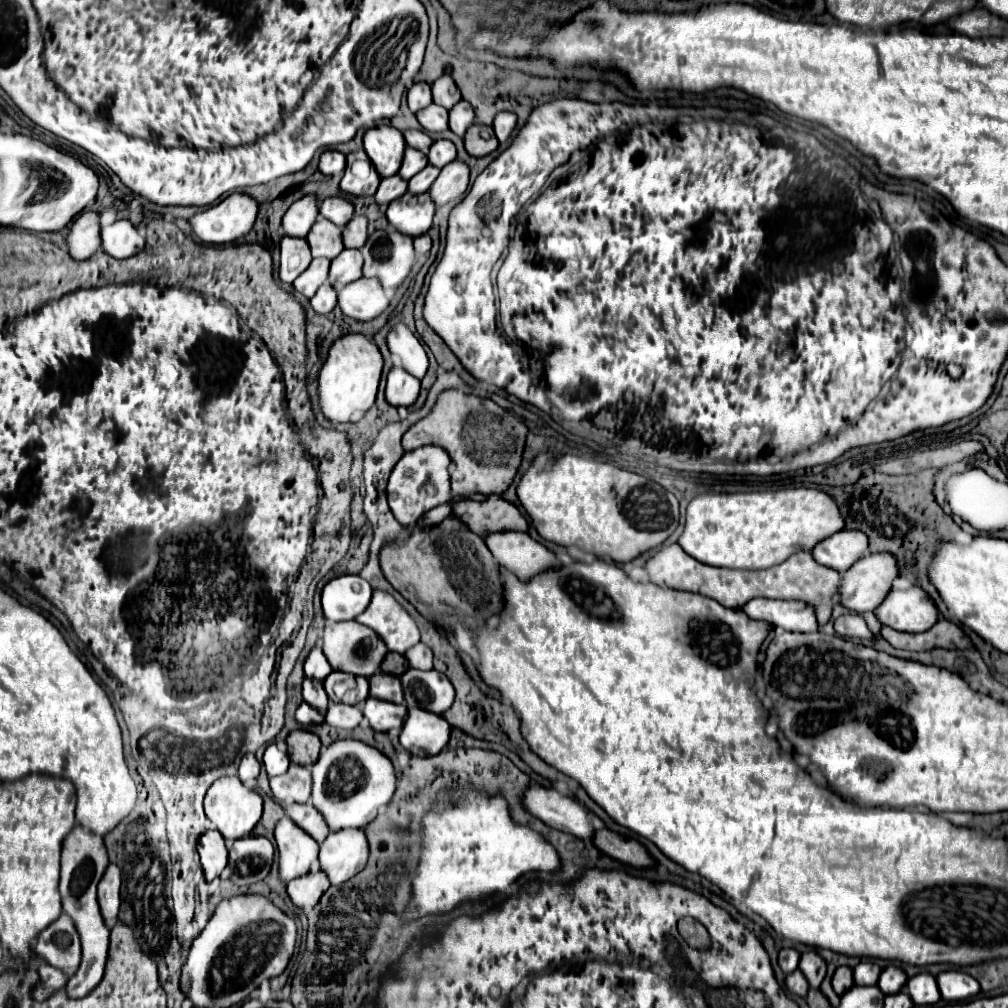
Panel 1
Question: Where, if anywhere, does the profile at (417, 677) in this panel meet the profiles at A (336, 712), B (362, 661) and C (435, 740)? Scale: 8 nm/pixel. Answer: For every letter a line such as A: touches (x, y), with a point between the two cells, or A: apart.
A: apart
B: apart
C: touches (425, 710)

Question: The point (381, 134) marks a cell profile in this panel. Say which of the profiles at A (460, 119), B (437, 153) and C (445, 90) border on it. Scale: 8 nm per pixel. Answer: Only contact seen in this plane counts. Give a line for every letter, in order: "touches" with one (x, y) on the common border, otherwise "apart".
A: apart
B: apart
C: apart

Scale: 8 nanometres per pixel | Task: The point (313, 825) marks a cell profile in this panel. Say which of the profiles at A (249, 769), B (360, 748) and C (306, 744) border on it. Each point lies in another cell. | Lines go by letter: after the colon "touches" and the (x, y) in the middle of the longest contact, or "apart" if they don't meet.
A: apart
B: touches (321, 814)
C: apart

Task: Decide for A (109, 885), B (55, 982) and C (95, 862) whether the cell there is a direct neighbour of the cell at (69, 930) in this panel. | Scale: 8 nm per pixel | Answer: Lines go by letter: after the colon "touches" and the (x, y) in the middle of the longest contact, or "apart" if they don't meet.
A: apart
B: touches (59, 968)
C: touches (79, 939)

